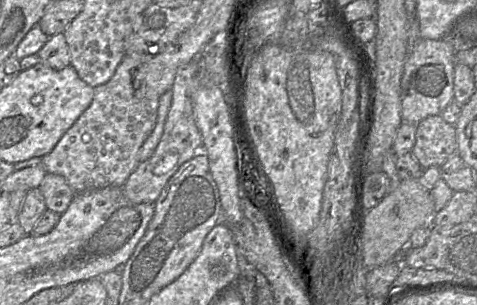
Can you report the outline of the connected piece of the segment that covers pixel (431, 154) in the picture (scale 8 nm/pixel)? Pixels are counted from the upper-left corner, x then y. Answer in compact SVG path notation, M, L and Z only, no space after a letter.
M441 115L428 116L416 125L415 143L412 155L423 169L441 166L457 151L455 125L447 123Z

